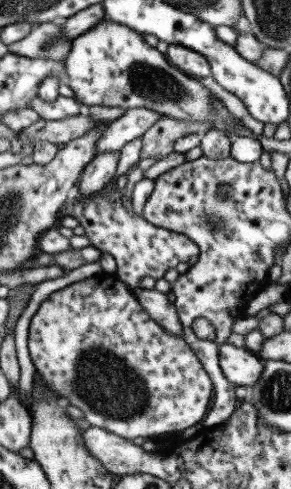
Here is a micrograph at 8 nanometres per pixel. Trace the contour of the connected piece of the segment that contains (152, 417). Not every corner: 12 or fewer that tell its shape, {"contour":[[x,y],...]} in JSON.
{"contour":[[103,270],[50,294],[28,348],[84,425],[178,435],[210,375]]}

